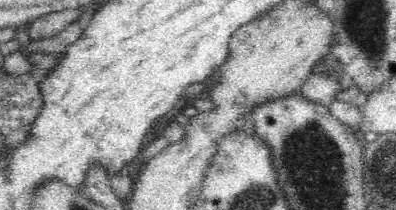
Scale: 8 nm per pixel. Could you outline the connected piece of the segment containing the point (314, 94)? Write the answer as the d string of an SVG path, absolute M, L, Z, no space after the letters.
M314 67L313 72L302 84L302 95L310 101L315 101L328 107L334 101L334 96L341 90L339 85L340 77L341 75L337 70L334 70L334 74L330 72L330 76L323 76Z

